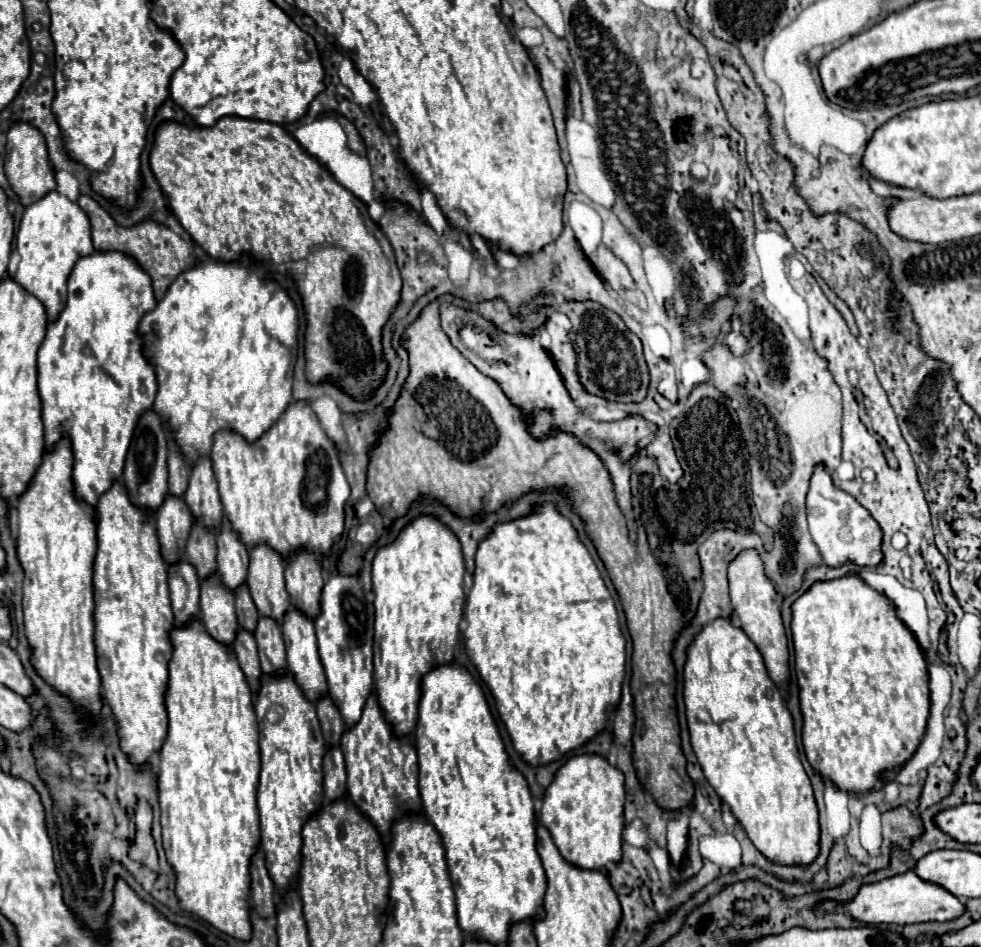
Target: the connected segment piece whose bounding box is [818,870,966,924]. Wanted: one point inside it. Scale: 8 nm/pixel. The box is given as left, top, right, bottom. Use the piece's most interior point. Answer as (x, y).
(904, 899)

